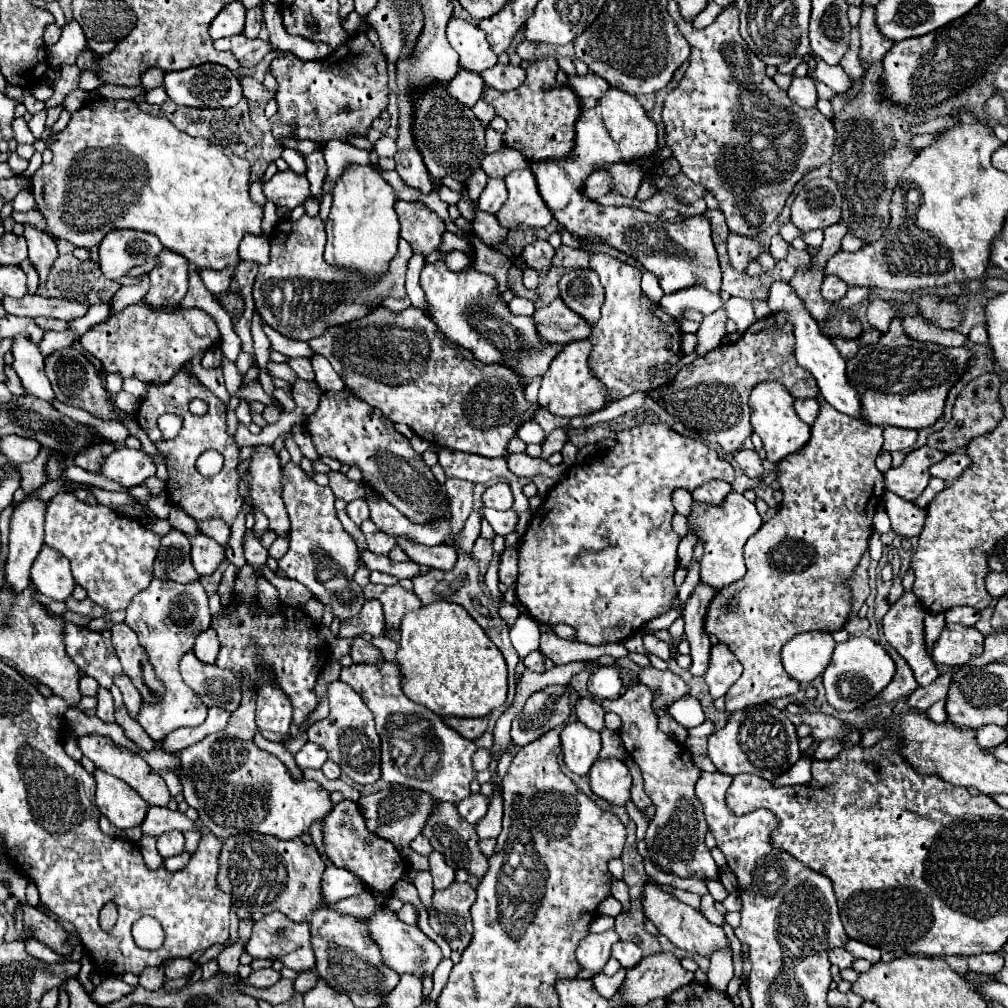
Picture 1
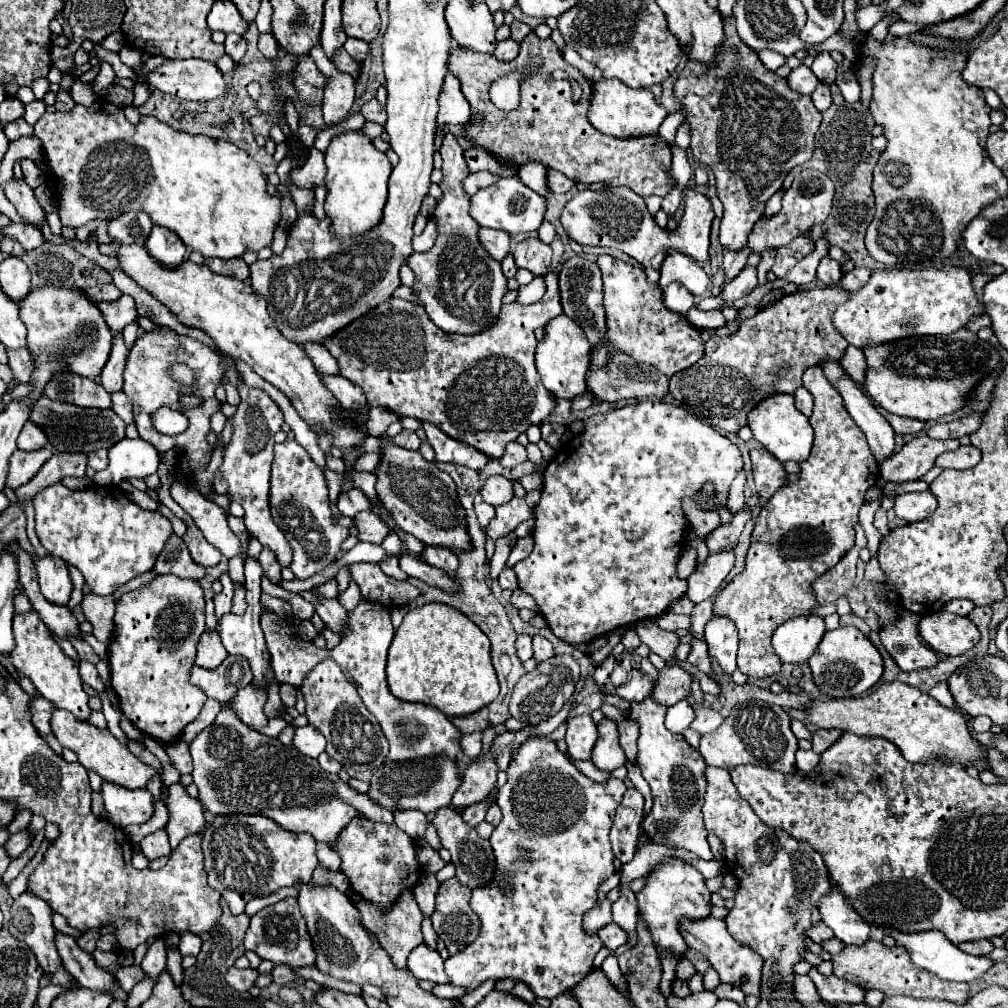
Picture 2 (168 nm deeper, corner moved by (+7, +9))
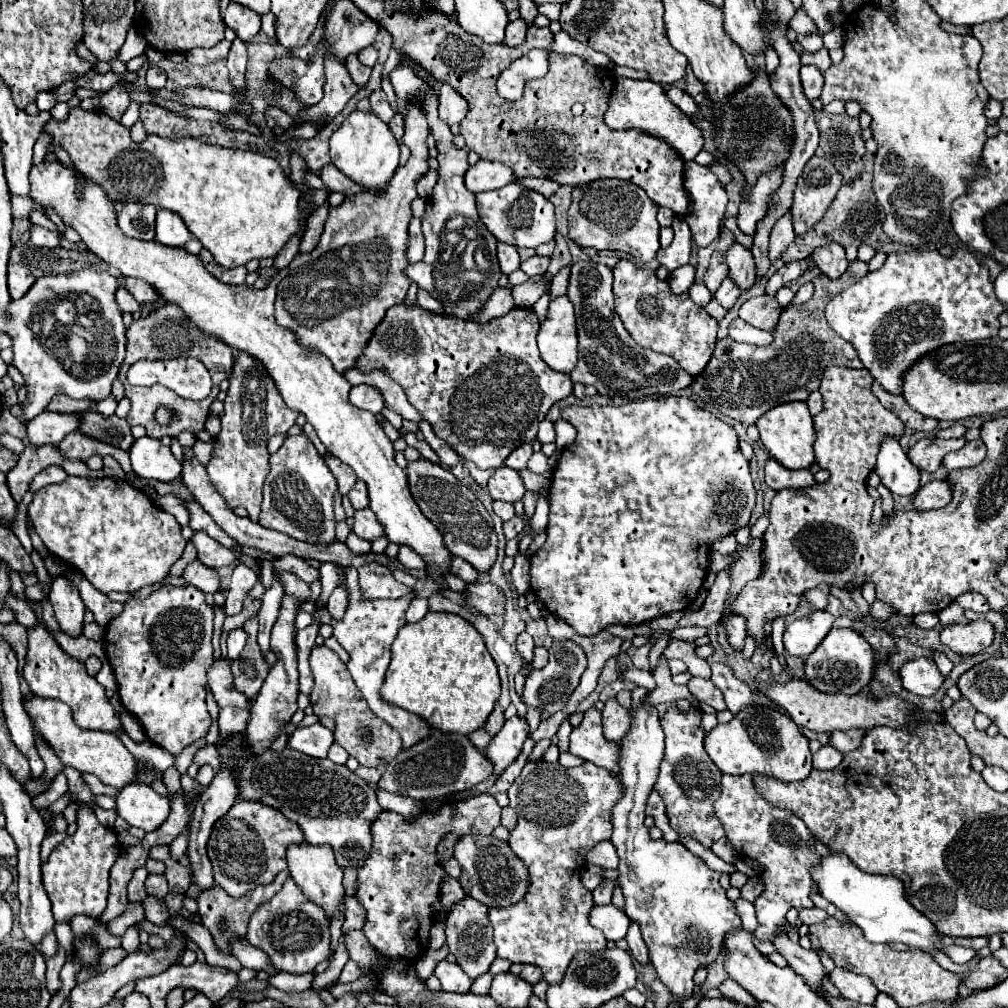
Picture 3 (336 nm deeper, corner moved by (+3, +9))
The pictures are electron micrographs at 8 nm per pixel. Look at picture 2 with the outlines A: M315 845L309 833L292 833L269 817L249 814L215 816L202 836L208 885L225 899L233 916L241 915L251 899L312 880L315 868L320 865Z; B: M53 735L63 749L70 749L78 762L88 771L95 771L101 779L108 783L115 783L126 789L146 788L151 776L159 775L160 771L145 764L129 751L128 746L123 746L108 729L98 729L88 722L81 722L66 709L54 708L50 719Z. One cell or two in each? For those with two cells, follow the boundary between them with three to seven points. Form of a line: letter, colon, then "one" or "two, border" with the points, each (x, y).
A: one
B: one

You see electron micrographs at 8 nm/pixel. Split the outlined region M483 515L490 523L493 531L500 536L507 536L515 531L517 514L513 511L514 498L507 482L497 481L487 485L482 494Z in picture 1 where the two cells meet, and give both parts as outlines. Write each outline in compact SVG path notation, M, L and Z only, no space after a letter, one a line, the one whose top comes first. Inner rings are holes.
M503 481L487 485L482 500L485 507L500 511L511 510L514 504L512 490L508 483Z
M484 507L483 512L486 520L490 523L490 526L497 535L504 537L515 531L518 520L516 511L512 509L500 511Z

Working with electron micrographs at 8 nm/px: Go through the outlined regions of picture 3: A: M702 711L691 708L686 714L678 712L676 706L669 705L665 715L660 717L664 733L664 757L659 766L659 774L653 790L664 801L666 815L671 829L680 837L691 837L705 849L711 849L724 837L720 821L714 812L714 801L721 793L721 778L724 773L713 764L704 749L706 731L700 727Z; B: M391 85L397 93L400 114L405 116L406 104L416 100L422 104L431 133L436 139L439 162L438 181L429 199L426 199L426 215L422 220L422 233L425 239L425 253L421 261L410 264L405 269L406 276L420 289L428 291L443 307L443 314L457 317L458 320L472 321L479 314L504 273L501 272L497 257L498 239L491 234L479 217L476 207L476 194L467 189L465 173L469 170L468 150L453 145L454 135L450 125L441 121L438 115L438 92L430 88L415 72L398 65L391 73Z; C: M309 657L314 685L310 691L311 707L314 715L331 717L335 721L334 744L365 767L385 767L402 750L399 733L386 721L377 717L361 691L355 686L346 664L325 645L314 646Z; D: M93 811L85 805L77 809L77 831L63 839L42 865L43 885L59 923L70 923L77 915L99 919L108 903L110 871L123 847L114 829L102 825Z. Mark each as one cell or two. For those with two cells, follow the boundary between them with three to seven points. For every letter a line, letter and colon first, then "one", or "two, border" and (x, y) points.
A: one
B: one
C: one
D: one

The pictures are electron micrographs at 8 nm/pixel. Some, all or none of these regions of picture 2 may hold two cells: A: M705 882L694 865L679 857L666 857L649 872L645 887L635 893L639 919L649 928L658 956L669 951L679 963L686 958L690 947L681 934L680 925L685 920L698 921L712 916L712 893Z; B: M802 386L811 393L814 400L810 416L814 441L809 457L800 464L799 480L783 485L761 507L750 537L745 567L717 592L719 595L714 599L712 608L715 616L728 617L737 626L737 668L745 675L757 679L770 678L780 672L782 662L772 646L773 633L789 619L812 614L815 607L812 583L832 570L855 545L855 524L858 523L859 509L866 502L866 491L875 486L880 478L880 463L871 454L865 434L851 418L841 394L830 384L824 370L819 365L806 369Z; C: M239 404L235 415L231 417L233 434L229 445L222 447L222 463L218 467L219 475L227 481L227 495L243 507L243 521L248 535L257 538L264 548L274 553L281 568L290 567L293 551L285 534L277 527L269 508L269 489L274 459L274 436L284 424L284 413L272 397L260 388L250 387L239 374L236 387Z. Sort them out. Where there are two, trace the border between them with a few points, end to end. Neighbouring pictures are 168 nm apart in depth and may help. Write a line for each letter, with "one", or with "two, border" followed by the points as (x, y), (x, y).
A: one
B: one
C: one

